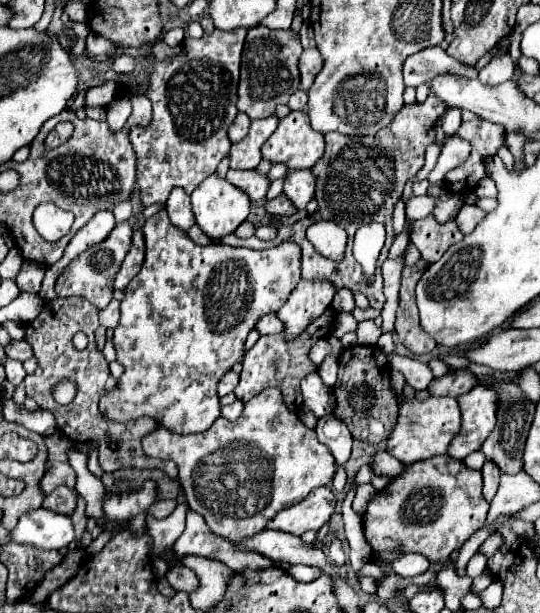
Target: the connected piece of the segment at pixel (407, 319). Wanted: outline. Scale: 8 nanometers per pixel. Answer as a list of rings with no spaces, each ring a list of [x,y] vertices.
[[[421,259],[411,267],[403,269],[403,279],[401,279],[401,297],[399,297],[399,309],[397,309],[397,321],[395,321],[395,331],[401,339],[401,343],[415,355],[427,355],[435,349],[435,341],[431,335],[427,335],[421,327],[419,331],[419,311],[417,311],[417,301],[415,301],[415,285],[421,279],[421,275],[427,271],[431,263]]]

